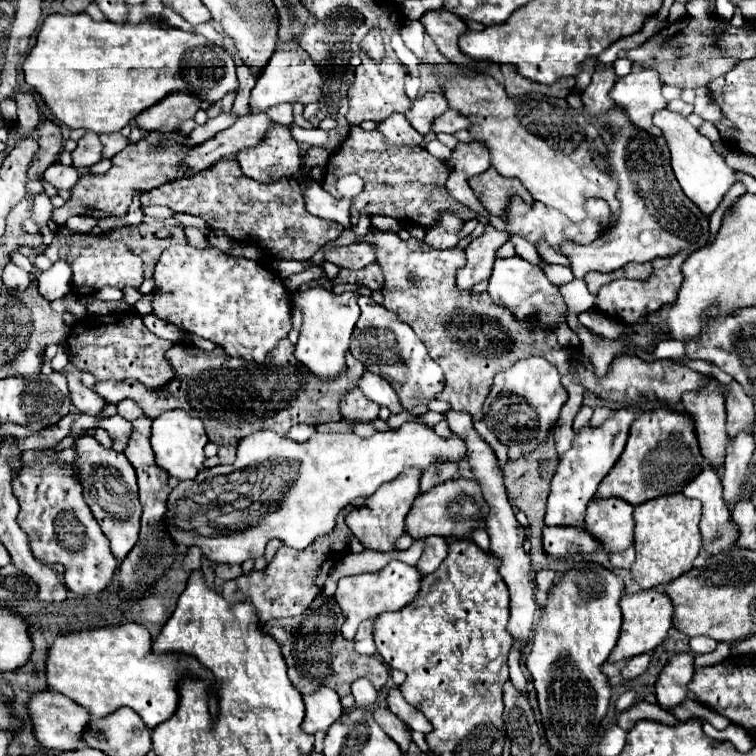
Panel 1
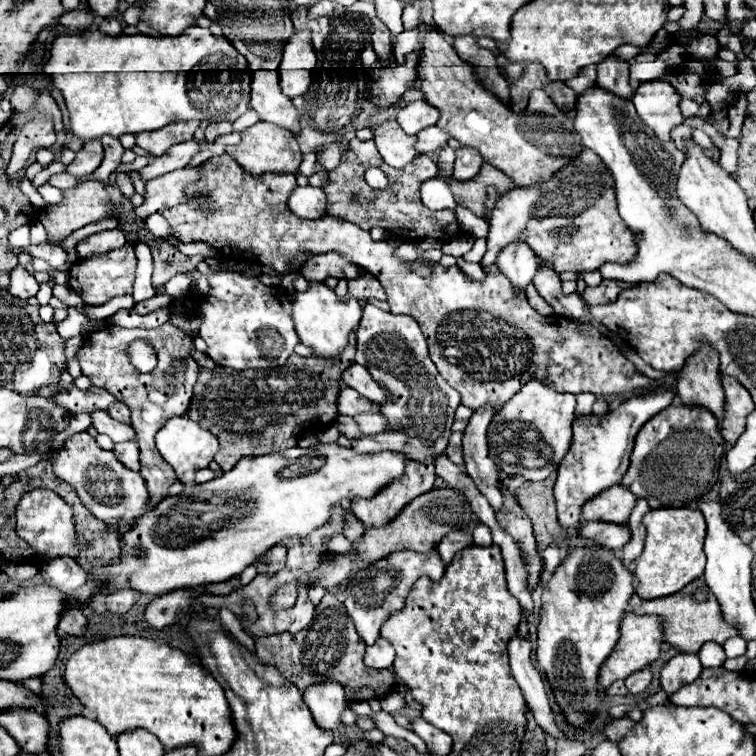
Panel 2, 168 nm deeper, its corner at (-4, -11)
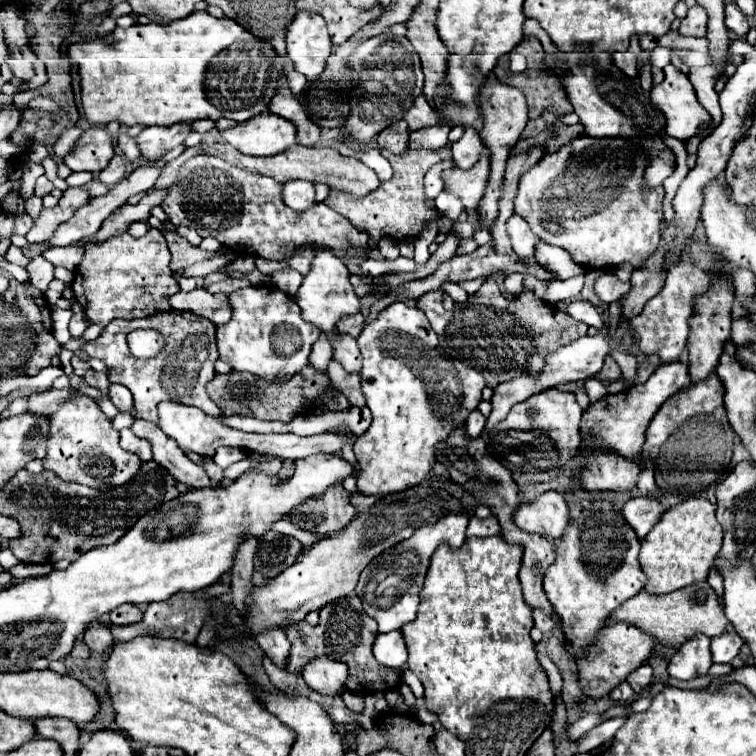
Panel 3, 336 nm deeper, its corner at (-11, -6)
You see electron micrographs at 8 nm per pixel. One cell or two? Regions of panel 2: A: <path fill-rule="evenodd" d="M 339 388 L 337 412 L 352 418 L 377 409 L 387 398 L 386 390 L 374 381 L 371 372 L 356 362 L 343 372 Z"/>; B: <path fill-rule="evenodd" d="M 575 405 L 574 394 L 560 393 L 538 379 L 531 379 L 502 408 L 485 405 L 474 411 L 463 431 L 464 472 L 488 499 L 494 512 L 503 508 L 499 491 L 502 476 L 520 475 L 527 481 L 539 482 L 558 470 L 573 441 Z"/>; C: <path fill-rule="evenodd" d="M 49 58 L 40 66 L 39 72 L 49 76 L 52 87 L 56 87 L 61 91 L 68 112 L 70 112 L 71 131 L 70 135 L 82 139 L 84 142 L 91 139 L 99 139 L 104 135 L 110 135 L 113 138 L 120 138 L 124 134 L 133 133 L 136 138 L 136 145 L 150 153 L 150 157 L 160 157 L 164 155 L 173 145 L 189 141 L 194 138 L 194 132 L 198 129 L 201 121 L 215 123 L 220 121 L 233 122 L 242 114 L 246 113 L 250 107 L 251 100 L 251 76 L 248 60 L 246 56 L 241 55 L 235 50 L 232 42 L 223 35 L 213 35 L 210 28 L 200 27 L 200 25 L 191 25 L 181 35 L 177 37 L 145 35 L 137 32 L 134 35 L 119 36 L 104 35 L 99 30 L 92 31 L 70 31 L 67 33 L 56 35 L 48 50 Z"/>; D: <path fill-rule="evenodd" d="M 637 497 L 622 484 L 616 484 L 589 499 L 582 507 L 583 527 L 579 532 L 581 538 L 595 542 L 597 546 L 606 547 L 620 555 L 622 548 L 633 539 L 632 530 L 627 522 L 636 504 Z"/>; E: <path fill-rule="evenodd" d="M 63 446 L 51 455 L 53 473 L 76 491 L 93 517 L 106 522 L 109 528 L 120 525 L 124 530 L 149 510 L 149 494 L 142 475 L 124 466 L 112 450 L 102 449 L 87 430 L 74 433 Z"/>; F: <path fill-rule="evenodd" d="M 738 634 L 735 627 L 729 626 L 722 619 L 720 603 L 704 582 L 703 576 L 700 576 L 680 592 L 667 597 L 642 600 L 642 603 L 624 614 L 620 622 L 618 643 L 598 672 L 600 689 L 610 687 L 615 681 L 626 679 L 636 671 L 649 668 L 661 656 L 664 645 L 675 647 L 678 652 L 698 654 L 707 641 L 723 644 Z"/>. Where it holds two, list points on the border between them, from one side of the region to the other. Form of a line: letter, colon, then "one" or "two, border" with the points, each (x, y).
A: two, border (341, 382), (367, 398), (376, 408)
B: two, border (498, 409), (491, 418), (486, 431), (486, 437), (488, 454), (502, 475)
C: two, border (199, 122), (196, 119), (170, 122), (158, 130), (138, 132), (135, 135)
D: two, border (584, 522), (589, 520), (621, 524), (627, 522)
E: one
F: two, border (630, 611), (638, 614), (654, 614), (660, 620), (664, 644)

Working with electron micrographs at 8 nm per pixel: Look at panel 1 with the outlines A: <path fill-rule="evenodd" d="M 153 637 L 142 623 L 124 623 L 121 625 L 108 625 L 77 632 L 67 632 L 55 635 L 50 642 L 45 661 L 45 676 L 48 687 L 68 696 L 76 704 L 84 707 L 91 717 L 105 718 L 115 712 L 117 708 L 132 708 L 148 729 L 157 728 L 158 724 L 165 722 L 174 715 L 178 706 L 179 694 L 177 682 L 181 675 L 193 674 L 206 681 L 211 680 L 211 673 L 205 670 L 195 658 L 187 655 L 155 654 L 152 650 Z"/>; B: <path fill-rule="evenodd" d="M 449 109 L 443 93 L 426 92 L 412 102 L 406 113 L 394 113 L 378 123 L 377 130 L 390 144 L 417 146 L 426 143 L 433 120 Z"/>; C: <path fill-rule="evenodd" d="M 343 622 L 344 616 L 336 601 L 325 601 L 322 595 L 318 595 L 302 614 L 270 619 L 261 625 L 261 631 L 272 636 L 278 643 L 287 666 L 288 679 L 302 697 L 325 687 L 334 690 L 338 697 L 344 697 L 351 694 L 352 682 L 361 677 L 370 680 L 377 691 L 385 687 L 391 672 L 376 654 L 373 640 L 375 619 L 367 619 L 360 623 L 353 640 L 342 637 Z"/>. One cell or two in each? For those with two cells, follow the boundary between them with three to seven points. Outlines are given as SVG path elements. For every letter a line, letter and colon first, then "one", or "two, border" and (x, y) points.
A: one
B: two, border (404, 113), (403, 115), (407, 121), (425, 137)
C: two, border (353, 640), (353, 647), (358, 652), (367, 655), (375, 654)

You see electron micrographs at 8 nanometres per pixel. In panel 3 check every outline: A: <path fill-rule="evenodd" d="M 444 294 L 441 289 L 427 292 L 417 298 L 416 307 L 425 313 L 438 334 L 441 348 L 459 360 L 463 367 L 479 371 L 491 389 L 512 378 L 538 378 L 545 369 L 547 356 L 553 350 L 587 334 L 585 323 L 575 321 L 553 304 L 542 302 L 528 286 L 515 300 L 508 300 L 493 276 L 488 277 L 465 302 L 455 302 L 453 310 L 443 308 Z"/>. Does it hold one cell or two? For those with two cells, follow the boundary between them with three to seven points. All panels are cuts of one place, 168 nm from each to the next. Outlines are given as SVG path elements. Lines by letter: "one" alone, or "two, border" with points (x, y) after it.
A: one

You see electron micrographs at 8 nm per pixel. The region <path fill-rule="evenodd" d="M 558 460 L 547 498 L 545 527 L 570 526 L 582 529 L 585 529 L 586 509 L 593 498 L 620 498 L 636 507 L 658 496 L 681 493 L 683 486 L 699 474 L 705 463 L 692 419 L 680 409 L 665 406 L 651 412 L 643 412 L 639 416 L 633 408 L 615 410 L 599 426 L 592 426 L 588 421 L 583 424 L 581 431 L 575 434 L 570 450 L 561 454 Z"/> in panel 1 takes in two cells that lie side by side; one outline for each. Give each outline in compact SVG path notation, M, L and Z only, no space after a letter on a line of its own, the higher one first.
M659 407L654 411L646 411L635 417L629 430L628 439L620 458L614 463L608 475L599 484L595 497L620 498L632 507L639 506L665 494L681 493L683 486L699 474L704 465L692 419L680 409Z
M625 408L612 411L609 418L599 426L592 426L590 421L583 424L581 431L575 434L570 450L559 456L547 498L545 527L570 526L585 529L588 504L595 498L599 484L622 455L635 417L637 414L633 408Z

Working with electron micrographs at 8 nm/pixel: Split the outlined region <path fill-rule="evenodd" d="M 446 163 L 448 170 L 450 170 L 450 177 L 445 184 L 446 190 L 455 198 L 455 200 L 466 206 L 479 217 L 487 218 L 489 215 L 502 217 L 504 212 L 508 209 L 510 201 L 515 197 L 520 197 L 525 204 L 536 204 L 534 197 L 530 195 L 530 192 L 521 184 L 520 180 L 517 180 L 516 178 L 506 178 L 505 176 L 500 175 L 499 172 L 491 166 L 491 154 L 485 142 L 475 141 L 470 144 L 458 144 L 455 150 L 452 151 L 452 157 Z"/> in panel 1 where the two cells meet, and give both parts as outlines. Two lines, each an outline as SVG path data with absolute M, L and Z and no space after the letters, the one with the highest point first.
M475 141L470 144L458 144L455 150L452 151L452 157L446 163L448 170L450 170L450 177L447 179L445 184L446 190L455 198L455 200L470 209L475 213L475 215L484 218L489 217L489 213L486 211L486 208L484 208L483 204L480 203L480 200L477 200L476 195L474 195L474 192L468 184L468 179L488 170L488 168L492 165L491 154L486 143L482 141Z
M492 166L488 170L468 179L471 190L477 200L483 204L491 216L502 217L508 209L510 201L520 197L525 204L536 204L527 188L516 178L506 178L499 174Z

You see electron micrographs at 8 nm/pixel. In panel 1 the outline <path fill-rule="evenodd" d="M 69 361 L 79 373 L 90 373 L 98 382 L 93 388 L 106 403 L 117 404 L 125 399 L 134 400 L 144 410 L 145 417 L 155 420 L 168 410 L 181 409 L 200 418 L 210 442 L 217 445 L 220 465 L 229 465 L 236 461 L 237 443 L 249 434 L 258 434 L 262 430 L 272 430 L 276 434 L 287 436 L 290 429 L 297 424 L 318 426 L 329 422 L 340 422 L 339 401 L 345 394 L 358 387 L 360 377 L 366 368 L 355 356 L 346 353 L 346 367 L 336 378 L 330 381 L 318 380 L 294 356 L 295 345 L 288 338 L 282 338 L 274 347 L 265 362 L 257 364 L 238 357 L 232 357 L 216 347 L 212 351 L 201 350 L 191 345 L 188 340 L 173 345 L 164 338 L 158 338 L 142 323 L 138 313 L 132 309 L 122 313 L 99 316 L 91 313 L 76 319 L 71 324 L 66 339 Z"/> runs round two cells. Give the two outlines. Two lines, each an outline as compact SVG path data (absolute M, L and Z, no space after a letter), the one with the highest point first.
M132 309L107 316L89 313L78 318L71 324L66 342L69 361L79 373L90 373L98 381L134 379L144 384L147 390L156 390L163 388L174 377L165 357L165 352L173 343L150 332L140 315L133 313Z
M282 338L265 362L257 364L232 357L216 347L212 351L201 350L188 340L174 344L165 352L174 377L163 388L147 390L139 380L98 381L93 388L106 403L117 404L125 399L134 400L144 410L145 417L155 420L168 410L181 409L200 418L210 442L217 445L220 465L236 461L237 443L249 434L272 430L287 436L297 424L318 426L329 422L340 422L339 401L345 394L358 387L366 368L355 356L346 353L346 367L330 381L318 380L294 356L295 345Z

